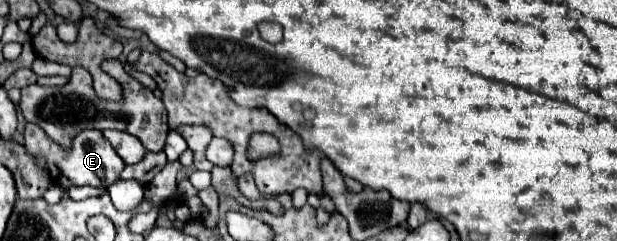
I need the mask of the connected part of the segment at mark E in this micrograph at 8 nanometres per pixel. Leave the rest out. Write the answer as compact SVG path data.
M33 123L25 125L25 149L31 155L43 155L49 161L51 179L59 183L59 179L65 179L69 185L91 185L91 187L109 187L119 179L119 171L123 171L125 163L115 155L115 149L111 143L103 137L101 131L81 131L73 143L71 149L61 149L59 143L49 139L41 127L35 127Z

